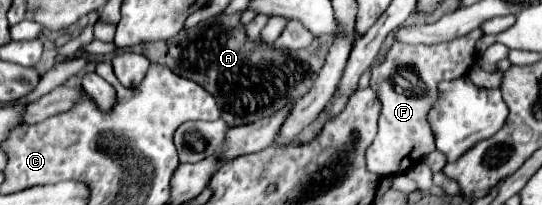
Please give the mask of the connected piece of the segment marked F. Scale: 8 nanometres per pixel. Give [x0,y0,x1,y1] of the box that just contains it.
[367,30,483,176]

